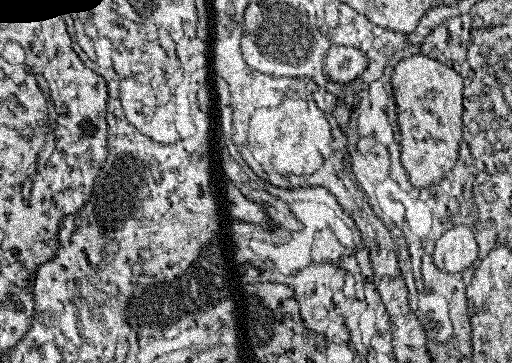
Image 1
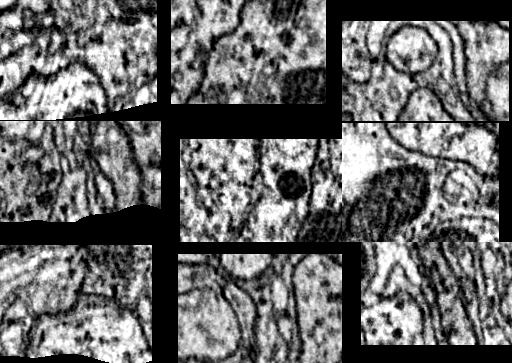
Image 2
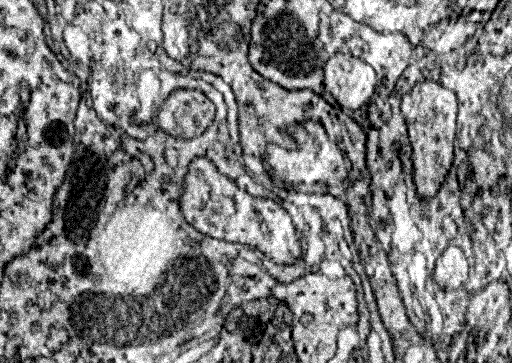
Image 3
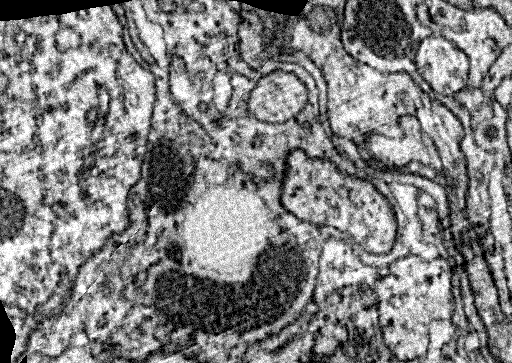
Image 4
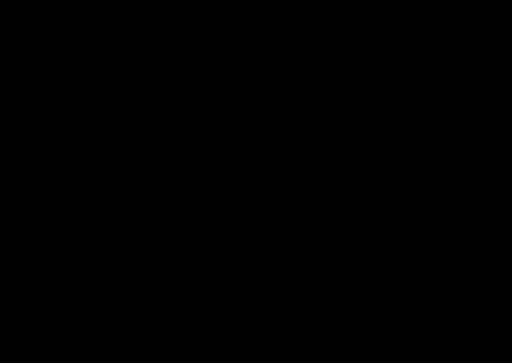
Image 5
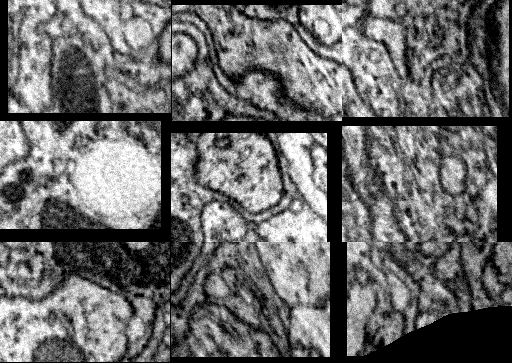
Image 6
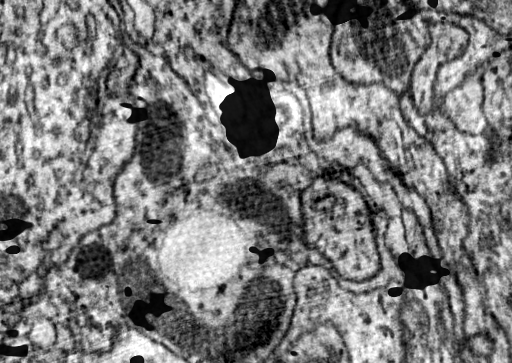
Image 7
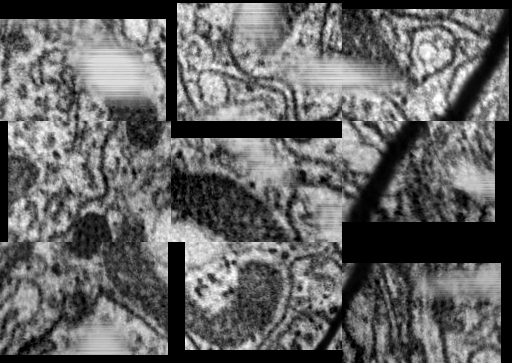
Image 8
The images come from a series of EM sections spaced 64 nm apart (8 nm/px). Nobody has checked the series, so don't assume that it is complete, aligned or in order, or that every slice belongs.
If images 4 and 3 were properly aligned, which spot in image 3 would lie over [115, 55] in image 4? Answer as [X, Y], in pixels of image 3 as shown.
[37, 53]

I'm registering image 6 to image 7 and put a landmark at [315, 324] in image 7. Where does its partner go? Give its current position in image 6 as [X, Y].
[226, 242]

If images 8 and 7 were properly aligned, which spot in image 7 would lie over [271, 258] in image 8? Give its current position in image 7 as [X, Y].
[276, 276]

